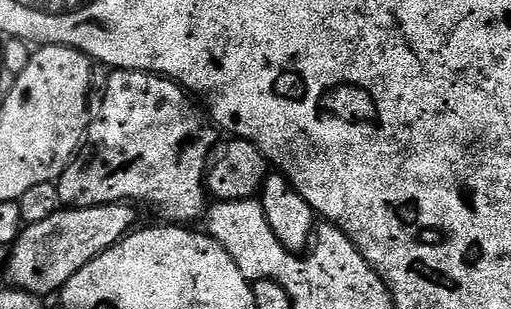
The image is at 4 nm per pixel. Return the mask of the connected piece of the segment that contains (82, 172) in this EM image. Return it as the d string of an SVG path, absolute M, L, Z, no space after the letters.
M114 70L111 75L106 82L102 107L98 114L96 110L96 117L88 127L88 145L57 181L63 207L107 206L129 200L159 210L167 223L194 224L208 209L206 172L212 161L212 151L220 141L215 123L201 109L198 111L194 107L195 99L170 78L145 74L143 70Z

